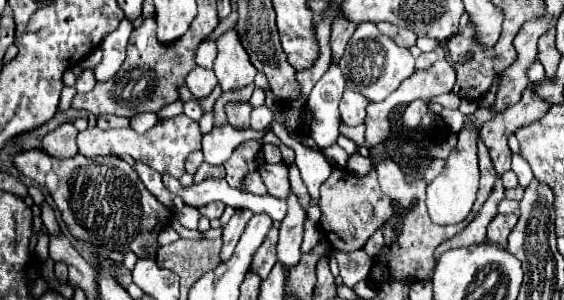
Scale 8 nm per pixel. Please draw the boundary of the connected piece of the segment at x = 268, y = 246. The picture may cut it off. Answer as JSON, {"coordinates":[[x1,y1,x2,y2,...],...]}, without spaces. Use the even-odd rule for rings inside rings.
{"coordinates":[[274,227,268,233,268,237,264,239,264,243,258,247,258,251,254,253,254,261,252,261,252,269,266,279,272,271,272,267,276,265,276,257,274,257,274,245,278,241,278,230]]}

